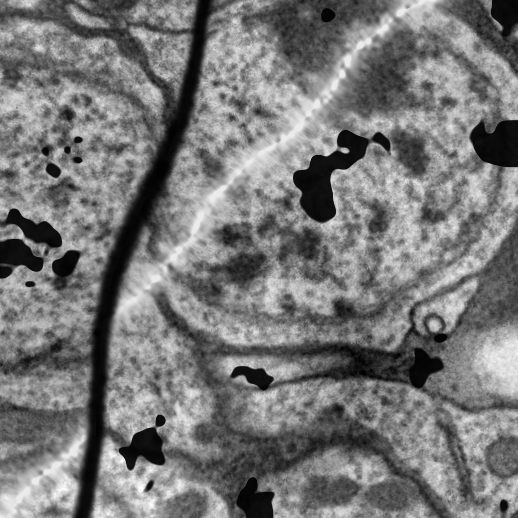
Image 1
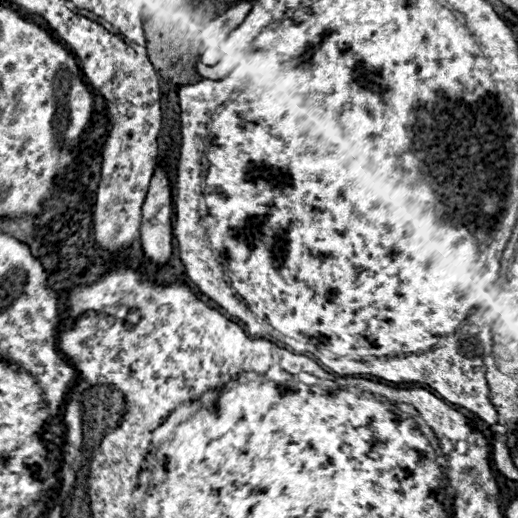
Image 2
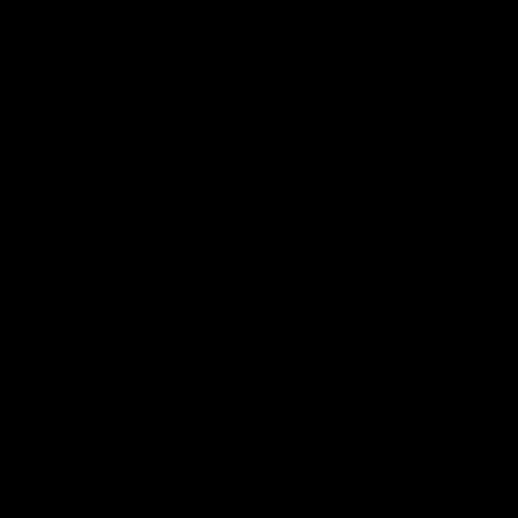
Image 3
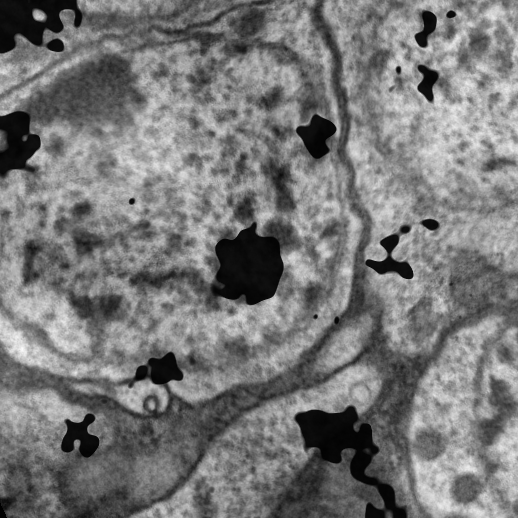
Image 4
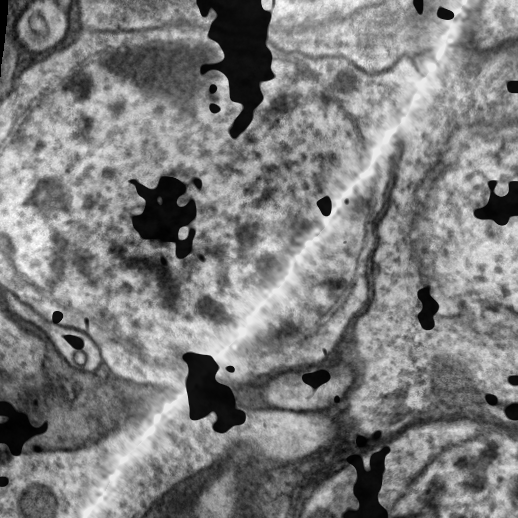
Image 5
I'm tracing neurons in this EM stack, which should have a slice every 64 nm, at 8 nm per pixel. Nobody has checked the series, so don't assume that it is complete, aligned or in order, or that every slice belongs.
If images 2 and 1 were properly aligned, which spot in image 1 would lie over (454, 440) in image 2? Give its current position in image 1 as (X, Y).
(107, 69)

